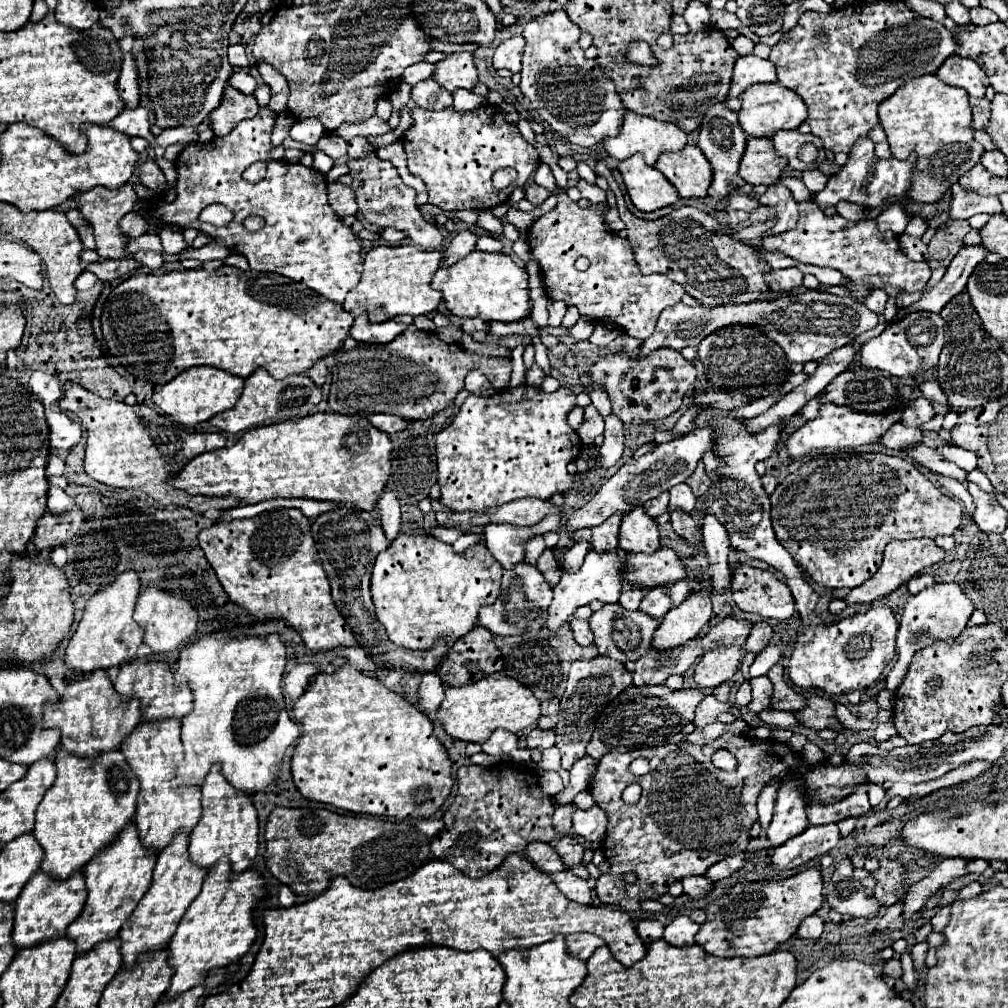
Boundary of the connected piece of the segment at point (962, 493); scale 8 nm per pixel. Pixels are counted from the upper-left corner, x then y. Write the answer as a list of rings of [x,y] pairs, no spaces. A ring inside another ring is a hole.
[[[935,474],[935,478],[937,478],[937,482],[941,484],[943,492],[947,492],[949,496],[955,496],[957,500],[961,500],[961,502],[965,504],[967,512],[971,514],[971,510],[973,510],[973,502],[971,502],[971,494],[969,494],[969,490],[967,490],[967,484],[965,484],[965,482],[951,480],[951,478],[941,476],[941,474]]]

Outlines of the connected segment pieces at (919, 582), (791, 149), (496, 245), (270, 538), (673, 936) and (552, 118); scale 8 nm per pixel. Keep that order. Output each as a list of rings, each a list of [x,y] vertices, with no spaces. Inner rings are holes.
[[[921,574],[921,576],[913,576],[913,578],[907,582],[907,588],[909,588],[911,594],[919,594],[921,590],[925,590],[925,588],[929,588],[929,586],[935,586],[935,584],[937,584],[935,576],[931,576],[931,574]]]
[[[779,130],[773,134],[773,146],[775,146],[775,152],[777,156],[781,158],[787,158],[787,164],[795,170],[811,170],[815,166],[805,166],[799,162],[797,158],[797,150],[805,144],[805,142],[811,142],[819,148],[819,152],[823,152],[823,144],[819,138],[815,138],[813,134],[801,134],[799,130]]]
[[[489,234],[479,236],[479,240],[477,240],[477,250],[483,250],[483,252],[501,252],[501,248],[503,248],[503,244],[497,238],[489,236]]]
[[[281,508],[263,512],[255,518],[247,520],[231,520],[231,522],[215,522],[211,528],[199,532],[199,546],[205,552],[205,558],[213,566],[223,590],[227,596],[245,608],[251,616],[259,620],[281,618],[291,628],[299,632],[305,646],[311,650],[329,650],[337,646],[357,646],[357,640],[347,626],[345,618],[333,604],[327,574],[317,558],[317,548],[309,530],[311,522],[303,516],[301,510]]]
[[[677,916],[671,924],[665,926],[663,938],[671,946],[689,946],[695,944],[695,934],[699,930],[699,924],[695,924],[689,916]]]
[[[563,12],[543,14],[529,24],[525,24],[523,38],[523,68],[521,68],[521,92],[531,100],[531,106],[541,114],[541,118],[573,144],[593,146],[607,136],[619,134],[619,126],[625,108],[619,100],[615,84],[605,78],[593,60],[583,56],[579,48],[579,26]],[[565,66],[579,70],[563,70]]]

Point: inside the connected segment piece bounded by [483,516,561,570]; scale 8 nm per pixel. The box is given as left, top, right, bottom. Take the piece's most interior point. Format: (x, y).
(507, 543)

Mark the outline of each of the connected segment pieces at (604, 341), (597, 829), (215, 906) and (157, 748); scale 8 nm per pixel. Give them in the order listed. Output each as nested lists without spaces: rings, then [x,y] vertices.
[[[597,324],[597,328],[593,330],[589,342],[593,342],[595,346],[607,346],[611,340],[615,340],[623,330],[619,330],[617,326],[603,326],[603,324]]]
[[[599,806],[577,810],[573,818],[573,832],[591,842],[603,842],[607,830],[607,816]]]
[[[217,862],[209,870],[199,896],[187,908],[167,946],[167,962],[175,974],[171,976],[171,986],[163,998],[183,994],[185,990],[201,984],[213,970],[227,968],[247,954],[257,936],[251,912],[257,900],[265,896],[263,886],[263,878],[259,878],[253,870],[245,870],[243,874],[235,874],[235,878],[231,878],[231,866],[227,866],[227,862]]]
[[[141,722],[141,726],[135,728],[135,734],[131,734],[131,738],[121,746],[123,756],[127,758],[133,774],[141,784],[135,814],[139,840],[153,852],[161,852],[181,832],[191,834],[201,818],[201,788],[187,786],[187,790],[183,790],[183,786],[179,786],[175,780],[179,762],[183,760],[183,744],[179,732],[179,722],[163,722],[163,726],[143,726]]]

